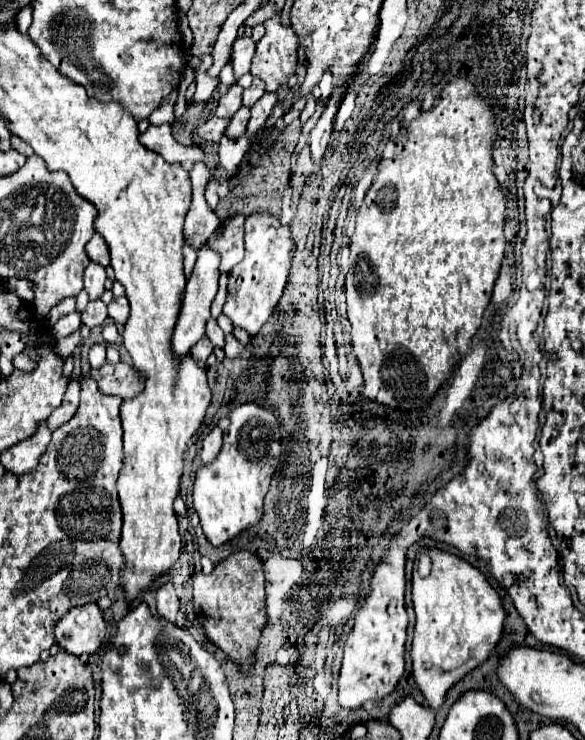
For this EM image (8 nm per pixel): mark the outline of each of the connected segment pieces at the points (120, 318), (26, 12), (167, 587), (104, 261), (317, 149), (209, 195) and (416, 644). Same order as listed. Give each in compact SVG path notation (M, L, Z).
M126 296L114 298L114 300L108 304L108 316L110 316L116 324L124 324L126 318L128 318L128 298L126 298Z
M25 6L18 12L16 15L16 26L20 33L27 35L28 29L32 22L32 7L31 6Z
M172 582L162 584L156 590L156 610L160 616L164 616L170 622L176 622L176 614L178 614L178 598L174 592Z
M100 234L92 236L92 240L86 244L86 252L94 262L98 262L102 266L110 264L110 250L106 246L106 240Z
M336 86L332 96L328 98L326 102L326 110L324 114L320 116L316 128L312 130L310 134L310 150L312 150L312 158L314 162L322 158L322 154L326 152L326 146L328 146L328 140L330 140L330 134L332 134L332 126L334 126L334 116L338 112L338 104L342 100L342 92L344 92L344 86Z
M212 178L212 180L206 184L206 200L208 200L208 204L210 204L212 208L218 204L218 186L220 186L220 182L218 182L216 178Z
M426 548L428 556L432 558L432 572L426 578L416 576L412 578L412 606L416 612L416 626L414 626L414 640L412 640L412 668L414 668L414 680L428 702L430 708L440 708L444 694L450 686L454 686L464 674L474 670L478 664L482 664L490 650L496 646L502 634L502 622L504 622L504 608L500 604L498 592L488 584L486 576L476 570L466 560L444 552L440 548Z

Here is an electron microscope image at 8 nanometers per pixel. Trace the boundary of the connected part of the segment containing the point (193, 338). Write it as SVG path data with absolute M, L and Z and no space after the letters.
M204 242L198 250L198 260L194 264L194 270L192 270L188 282L186 282L186 292L184 292L180 318L176 322L174 336L172 336L172 350L178 358L188 354L190 346L204 336L204 326L206 326L206 320L210 318L210 304L212 304L212 300L218 292L218 276L220 276L218 266L220 266L220 254L216 250L212 250L208 246L208 242Z

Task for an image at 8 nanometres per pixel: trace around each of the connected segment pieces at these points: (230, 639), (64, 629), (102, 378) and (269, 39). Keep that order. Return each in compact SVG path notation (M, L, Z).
M240 550L216 564L210 574L200 574L194 584L194 612L198 622L206 628L208 640L222 648L232 660L240 662L242 670L248 672L254 648L258 646L262 628L266 626L262 560L250 550Z
M98 604L74 606L54 626L56 642L62 650L82 656L100 648L106 638L106 622Z
M106 362L98 370L92 368L92 378L98 382L102 394L116 394L120 398L134 398L142 390L144 380L142 374L138 374L138 370L126 362Z
M282 12L268 18L266 34L256 44L256 54L252 60L252 76L258 76L266 82L266 90L276 92L280 84L286 84L288 76L296 68L298 36L294 28L284 26L280 20Z

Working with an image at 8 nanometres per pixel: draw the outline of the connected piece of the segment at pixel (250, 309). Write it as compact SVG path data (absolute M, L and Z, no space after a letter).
M252 214L246 218L246 256L240 264L236 264L228 274L228 298L224 304L224 314L232 320L234 326L244 330L260 330L264 322L270 318L276 308L282 290L286 286L286 278L290 272L292 248L294 242L290 238L290 230L272 214Z

